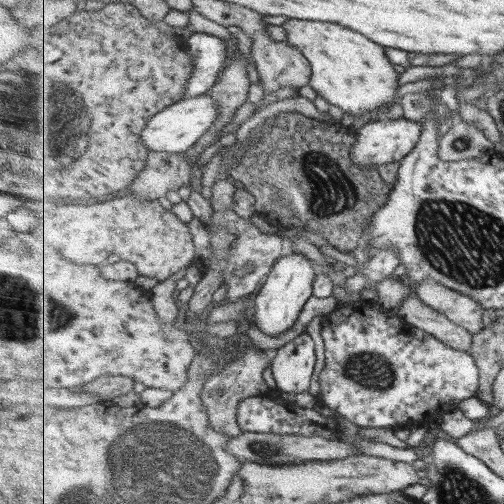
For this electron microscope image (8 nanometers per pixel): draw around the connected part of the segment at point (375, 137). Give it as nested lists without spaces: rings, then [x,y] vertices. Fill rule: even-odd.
[[[404,117],[369,122],[357,130],[352,159],[362,167],[401,162],[417,146],[422,128]]]

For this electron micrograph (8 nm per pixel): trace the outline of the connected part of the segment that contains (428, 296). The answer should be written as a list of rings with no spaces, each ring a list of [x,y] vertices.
[[[433,279],[424,280],[414,289],[420,299],[439,310],[451,322],[475,334],[483,328],[483,308],[470,296],[457,292]]]

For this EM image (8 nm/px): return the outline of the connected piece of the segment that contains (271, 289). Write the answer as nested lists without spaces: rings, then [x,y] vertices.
[[[286,251],[276,262],[254,299],[255,314],[253,318],[255,321],[253,324],[270,336],[281,336],[285,330],[289,330],[297,322],[299,314],[303,312],[307,300],[313,296],[315,276],[313,262],[305,254],[297,254],[297,252],[294,254]]]

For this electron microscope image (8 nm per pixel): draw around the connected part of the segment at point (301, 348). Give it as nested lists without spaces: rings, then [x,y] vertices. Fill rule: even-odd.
[[[308,332],[280,347],[272,357],[273,377],[283,394],[309,390],[315,366],[322,362],[316,340]]]

